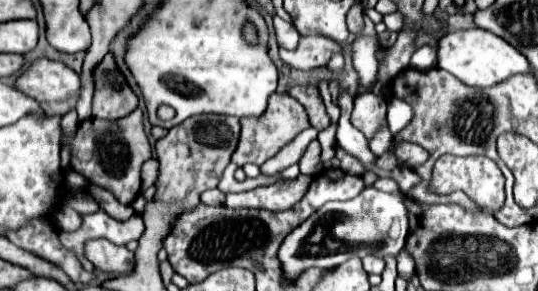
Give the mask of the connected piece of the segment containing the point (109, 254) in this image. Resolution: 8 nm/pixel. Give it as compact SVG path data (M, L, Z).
M95 239L93 243L87 243L85 257L91 259L95 269L127 275L135 269L135 255L127 247L117 247L105 239Z

